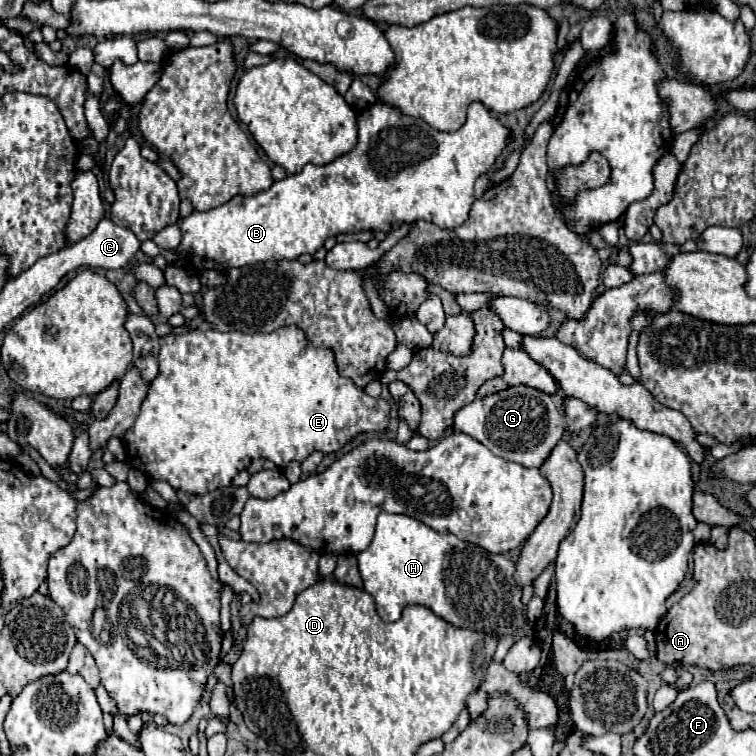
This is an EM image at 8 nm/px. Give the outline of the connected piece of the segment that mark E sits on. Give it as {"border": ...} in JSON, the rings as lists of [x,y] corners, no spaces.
{"border":[[[296,326],[270,334],[192,330],[182,336],[160,338],[160,374],[150,382],[136,426],[122,436],[128,464],[146,478],[166,480],[174,490],[206,494],[230,486],[232,478],[254,458],[268,458],[280,470],[288,462],[304,462],[314,450],[338,452],[360,432],[380,432],[388,426],[390,404],[358,390],[352,380],[336,372],[330,350],[312,348]]]}

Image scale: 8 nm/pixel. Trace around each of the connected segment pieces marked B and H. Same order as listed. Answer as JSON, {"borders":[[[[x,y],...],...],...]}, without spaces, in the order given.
{"borders":[[[[376,102],[358,114],[358,144],[352,152],[324,166],[306,164],[302,172],[286,176],[254,196],[234,196],[230,202],[206,212],[194,210],[178,220],[182,240],[174,252],[188,256],[190,264],[200,272],[208,268],[230,270],[256,262],[296,260],[300,254],[314,254],[328,236],[362,230],[388,232],[394,222],[428,220],[440,228],[456,228],[468,220],[476,178],[492,170],[510,136],[510,128],[506,128],[482,102],[470,104],[468,118],[456,132],[432,130],[426,122]]],[[[382,512],[374,540],[356,558],[364,590],[374,596],[384,622],[398,620],[406,606],[422,604],[456,628],[494,634],[498,640],[512,636],[514,642],[530,636],[522,586],[514,580],[516,562],[506,554],[486,552],[454,534],[438,534],[410,516]]]]}

